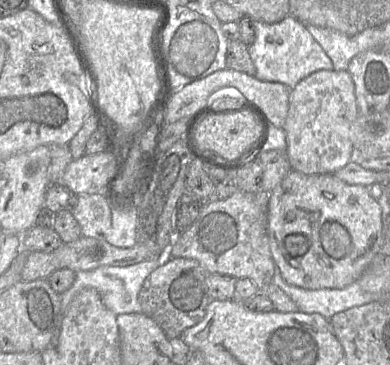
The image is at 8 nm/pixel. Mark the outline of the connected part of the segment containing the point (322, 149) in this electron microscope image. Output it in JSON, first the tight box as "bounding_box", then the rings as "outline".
{"bounding_box":[283,70,358,175],"outline":[[[319,70],[302,79],[290,92],[283,126],[292,170],[307,175],[334,174],[351,162],[354,146],[350,130],[358,116],[355,86],[347,71]]]}

